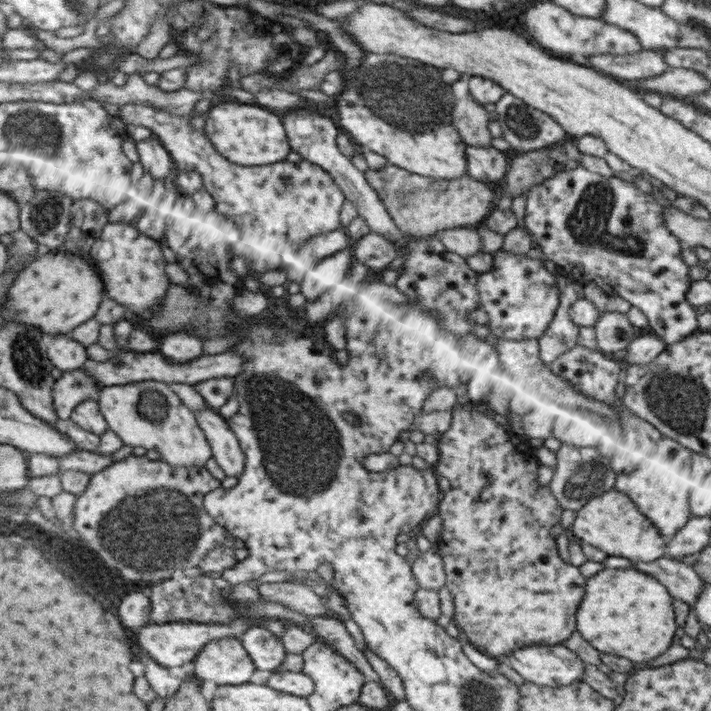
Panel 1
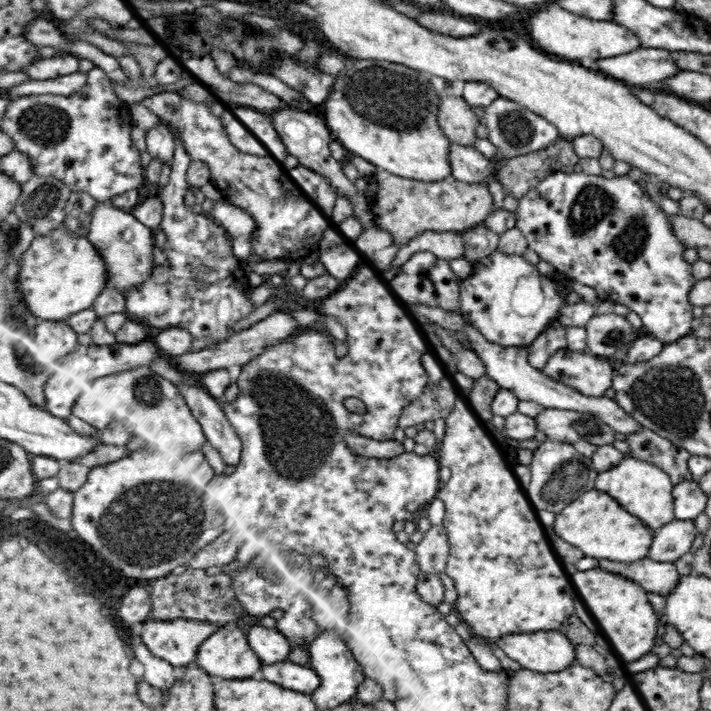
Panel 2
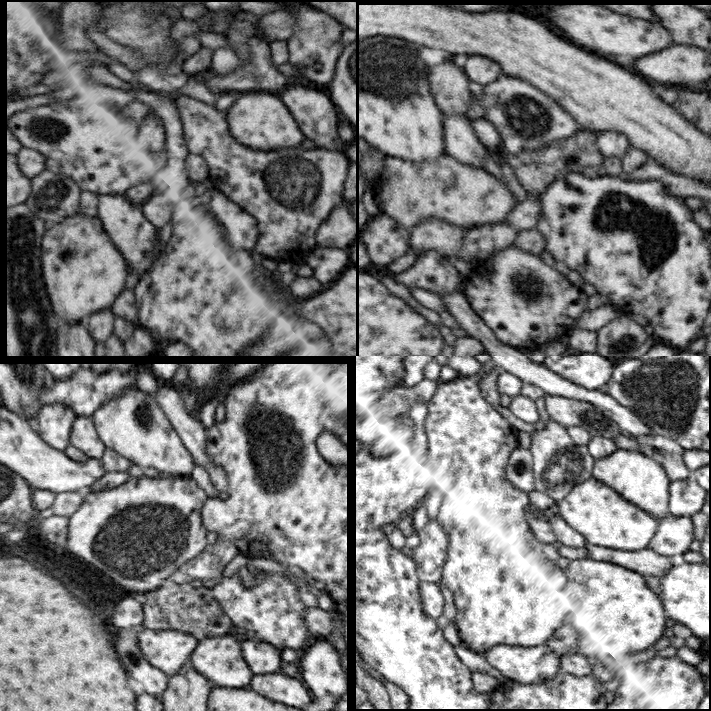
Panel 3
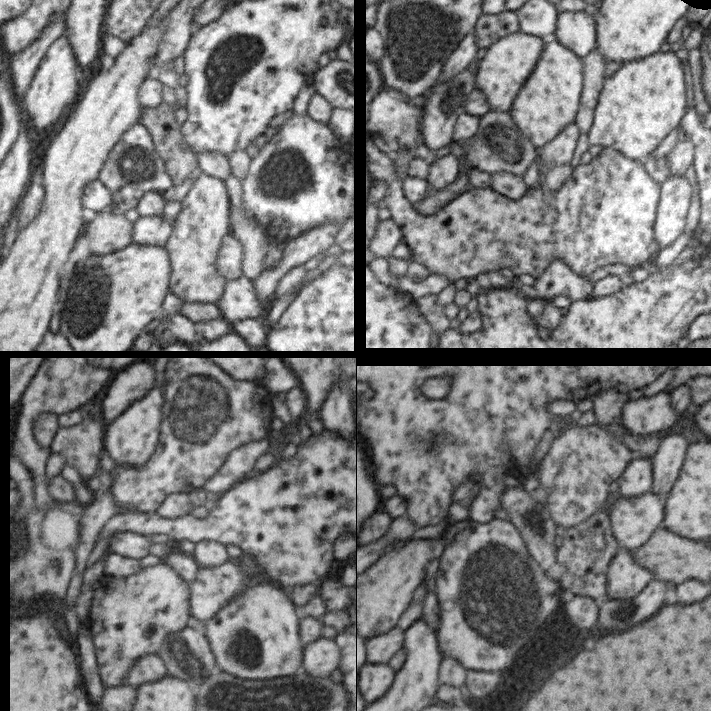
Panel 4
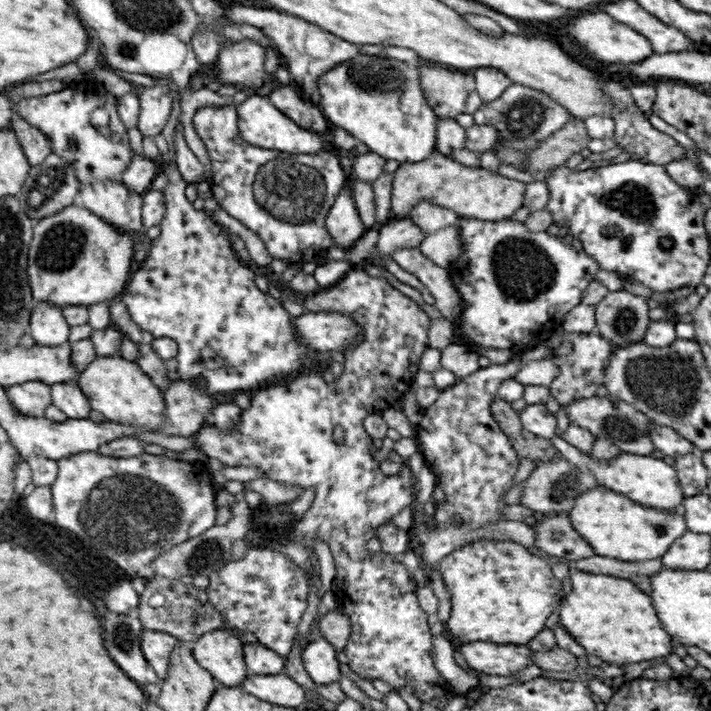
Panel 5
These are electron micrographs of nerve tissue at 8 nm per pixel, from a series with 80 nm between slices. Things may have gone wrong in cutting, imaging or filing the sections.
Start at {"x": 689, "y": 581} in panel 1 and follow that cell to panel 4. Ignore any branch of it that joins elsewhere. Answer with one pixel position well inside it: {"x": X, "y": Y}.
{"x": 593, "y": 82}

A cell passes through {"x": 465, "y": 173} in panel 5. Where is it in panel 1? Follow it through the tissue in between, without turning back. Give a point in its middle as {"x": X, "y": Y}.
{"x": 420, "y": 207}

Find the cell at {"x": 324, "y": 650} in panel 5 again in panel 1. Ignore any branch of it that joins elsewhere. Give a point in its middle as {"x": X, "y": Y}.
{"x": 337, "y": 684}

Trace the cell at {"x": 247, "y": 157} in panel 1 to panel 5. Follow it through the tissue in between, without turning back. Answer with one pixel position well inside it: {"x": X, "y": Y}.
{"x": 261, "y": 123}

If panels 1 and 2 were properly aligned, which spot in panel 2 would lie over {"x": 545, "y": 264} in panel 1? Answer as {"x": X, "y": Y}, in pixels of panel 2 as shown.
{"x": 538, "y": 269}

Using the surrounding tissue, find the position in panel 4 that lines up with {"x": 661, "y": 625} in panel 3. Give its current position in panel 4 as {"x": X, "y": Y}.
{"x": 663, "y": 55}

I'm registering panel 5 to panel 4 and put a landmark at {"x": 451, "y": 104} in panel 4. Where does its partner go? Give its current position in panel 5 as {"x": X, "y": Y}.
{"x": 607, "y": 428}

